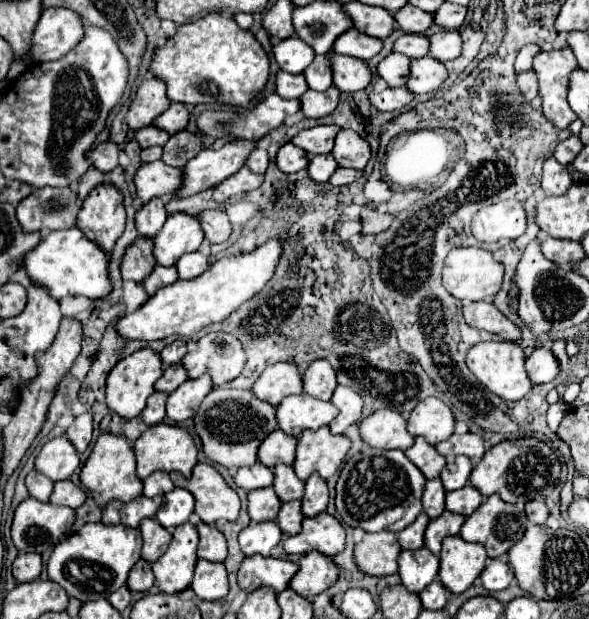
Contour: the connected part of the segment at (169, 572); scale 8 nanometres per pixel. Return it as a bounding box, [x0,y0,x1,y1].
[152,522,198,594]

